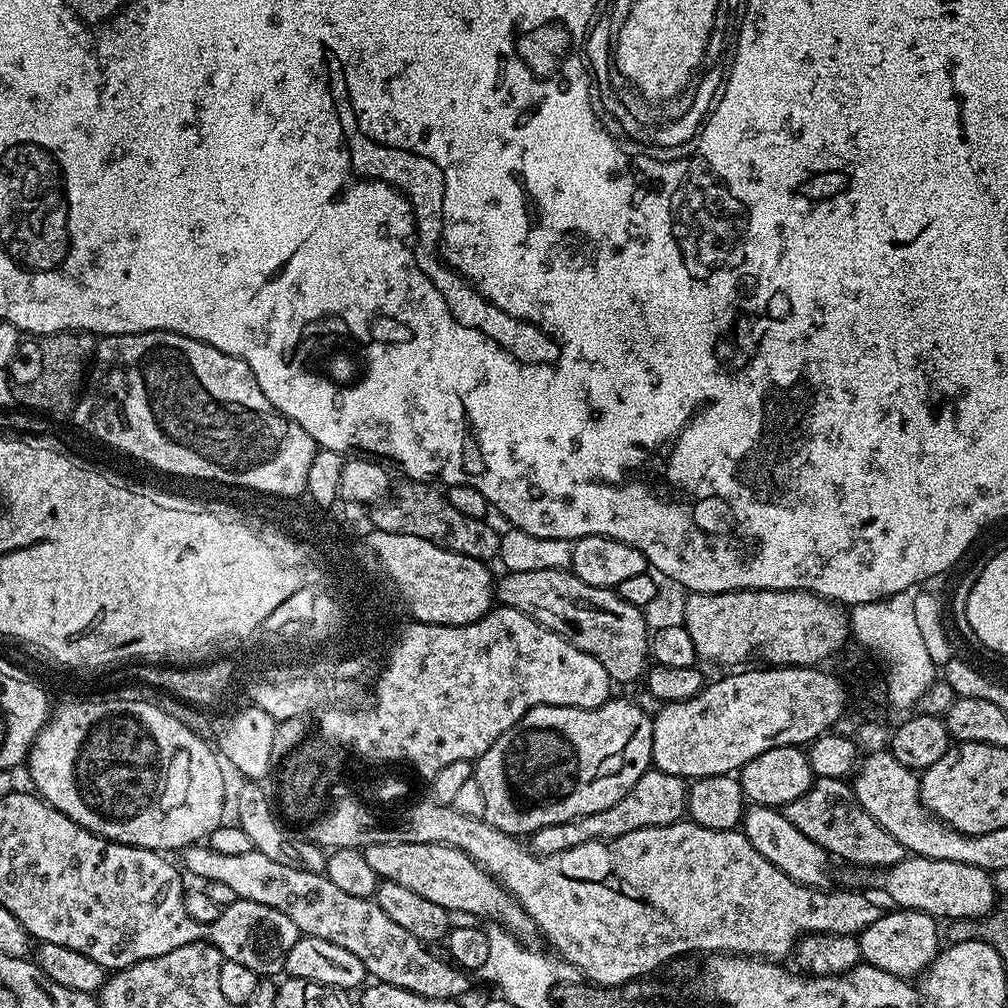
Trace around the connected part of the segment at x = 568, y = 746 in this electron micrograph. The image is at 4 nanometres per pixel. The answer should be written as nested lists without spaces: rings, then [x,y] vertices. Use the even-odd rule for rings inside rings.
[[[610,698],[597,708],[567,708],[564,704],[540,704],[530,709],[513,728],[506,730],[506,734],[502,734],[498,742],[494,742],[494,746],[490,746],[490,750],[486,750],[486,754],[482,754],[479,760],[475,761],[474,779],[478,782],[478,786],[482,786],[482,799],[486,802],[483,819],[488,821],[491,828],[502,830],[509,836],[524,838],[533,832],[542,830],[542,826],[554,826],[562,822],[577,820],[579,816],[586,814],[598,814],[598,810],[606,810],[614,806],[614,802],[626,798],[634,782],[638,782],[638,778],[642,778],[642,774],[648,771],[652,764],[653,717],[647,716],[631,699],[616,699]]]

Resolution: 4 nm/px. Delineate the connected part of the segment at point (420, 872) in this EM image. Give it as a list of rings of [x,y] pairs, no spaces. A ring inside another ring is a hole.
[[[375,844],[363,849],[366,863],[380,880],[398,882],[406,890],[427,898],[442,906],[447,912],[465,912],[493,924],[499,924],[519,940],[527,941],[528,936],[537,935],[536,924],[522,910],[522,906],[512,897],[499,880],[495,880],[478,862],[474,862],[462,850],[449,844]]]

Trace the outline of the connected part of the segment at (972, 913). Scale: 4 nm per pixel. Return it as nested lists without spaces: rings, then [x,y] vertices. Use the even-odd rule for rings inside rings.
[[[909,855],[899,860],[893,868],[883,873],[884,892],[893,900],[895,907],[910,912],[925,912],[927,916],[939,918],[941,921],[949,920],[977,920],[992,911],[998,903],[996,888],[992,885],[993,877],[984,868],[979,868],[966,862],[946,862],[938,858]]]

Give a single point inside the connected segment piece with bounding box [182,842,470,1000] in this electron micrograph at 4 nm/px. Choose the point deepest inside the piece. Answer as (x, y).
(388, 952)

